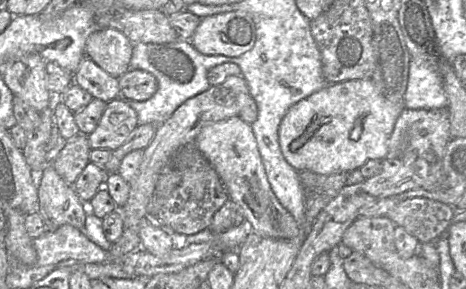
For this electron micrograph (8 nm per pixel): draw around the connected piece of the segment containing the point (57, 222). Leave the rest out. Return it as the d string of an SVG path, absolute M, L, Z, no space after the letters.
M51 162L43 168L38 186L38 213L46 231L54 231L68 224L84 233L86 214L73 185L66 183L56 172Z

